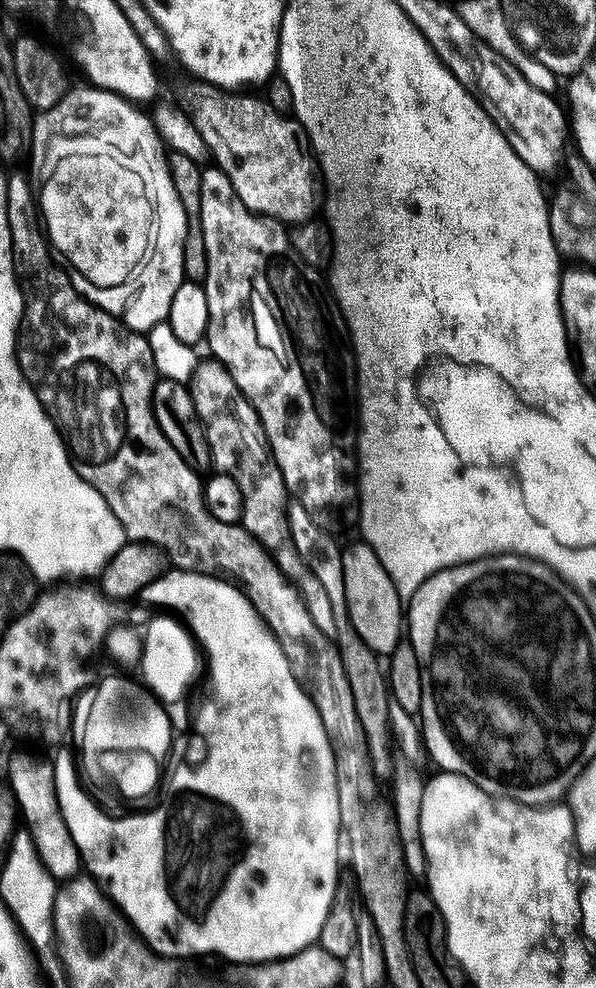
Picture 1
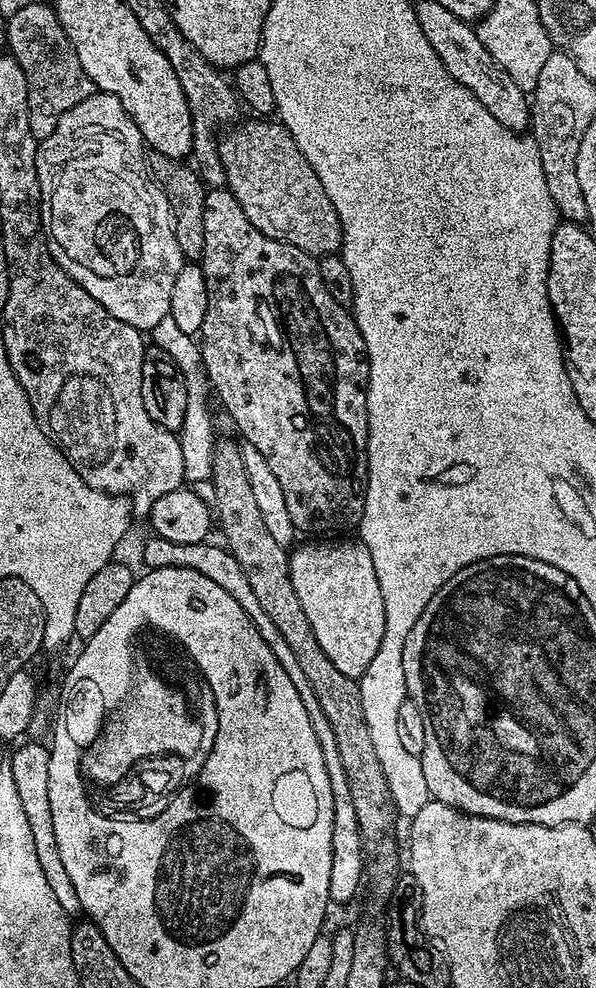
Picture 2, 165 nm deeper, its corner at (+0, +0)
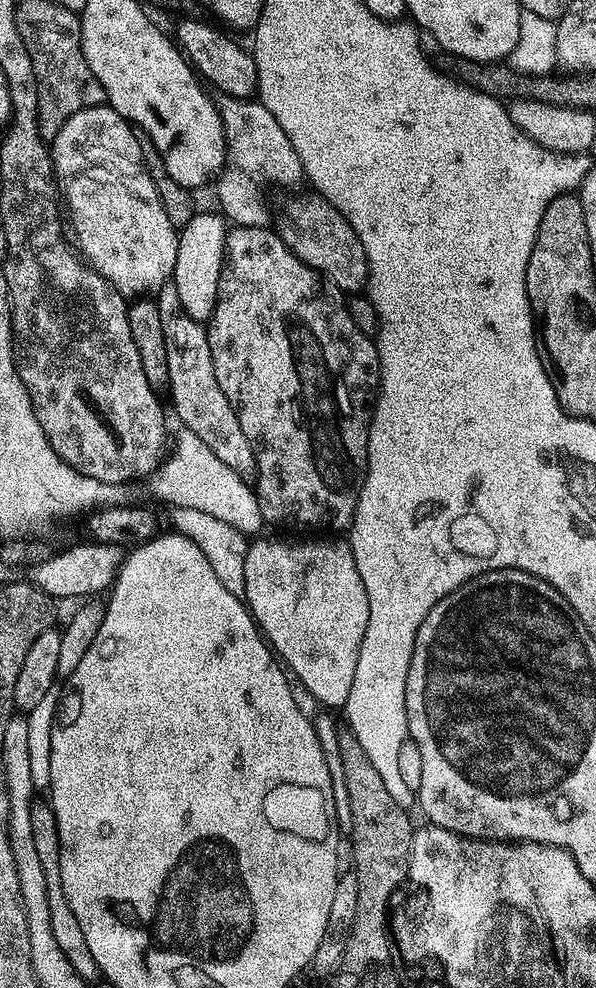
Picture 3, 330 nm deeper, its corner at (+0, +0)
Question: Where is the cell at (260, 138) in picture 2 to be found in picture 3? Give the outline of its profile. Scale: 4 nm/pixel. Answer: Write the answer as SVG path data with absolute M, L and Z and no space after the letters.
M319 194L296 196L288 204L284 216L274 220L275 231L286 242L286 246L306 266L320 273L333 289L344 294L360 294L368 282L368 263L362 250L358 234L342 218L342 214L329 200Z

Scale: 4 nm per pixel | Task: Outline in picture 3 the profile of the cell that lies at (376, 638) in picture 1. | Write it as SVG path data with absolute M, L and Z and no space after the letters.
M253 539L248 546L245 564L245 597L246 607L252 613L256 627L262 630L264 639L268 641L273 653L278 654L279 659L286 665L287 671L297 675L299 683L306 691L312 692L314 699L321 700L328 708L343 709L344 702L350 698L352 670L358 666L360 636L366 634L366 622L368 621L366 590L360 587L358 566L352 563L351 547L335 548L332 544L287 544L284 540L255 540Z

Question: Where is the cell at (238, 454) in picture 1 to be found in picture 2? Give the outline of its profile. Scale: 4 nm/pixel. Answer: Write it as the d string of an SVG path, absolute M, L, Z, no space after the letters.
M243 466L235 467L217 467L214 472L214 508L218 513L218 528L224 531L223 543L246 572L247 581L250 582L259 605L266 610L267 617L278 626L279 633L294 650L295 659L299 661L300 668L322 705L322 711L330 721L330 727L334 729L334 739L338 742L338 758L342 758L342 766L346 769L346 783L350 786L350 799L358 814L358 830L362 830L365 845L380 844L391 832L396 812L390 800L388 804L390 789L386 786L386 774L382 774L382 762L378 762L374 742L370 742L366 714L362 714L359 683L346 678L346 674L342 674L342 670L338 670L334 662L326 658L326 650L318 646L318 638L314 638L314 630L310 630L310 618L306 618L302 602L294 592L294 582L288 569L289 553L285 545L274 542L274 537L266 530L262 514L254 503L254 490L250 490L246 470Z

